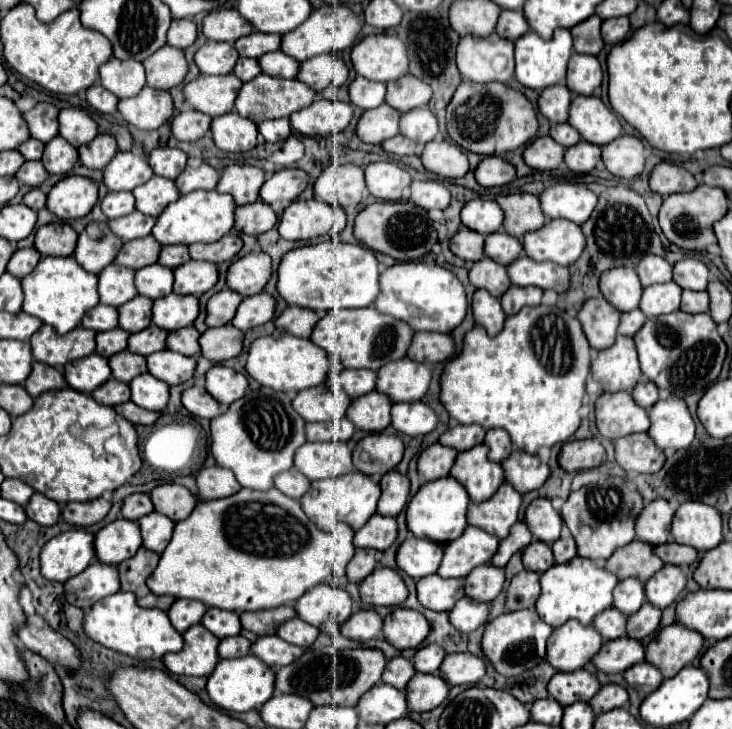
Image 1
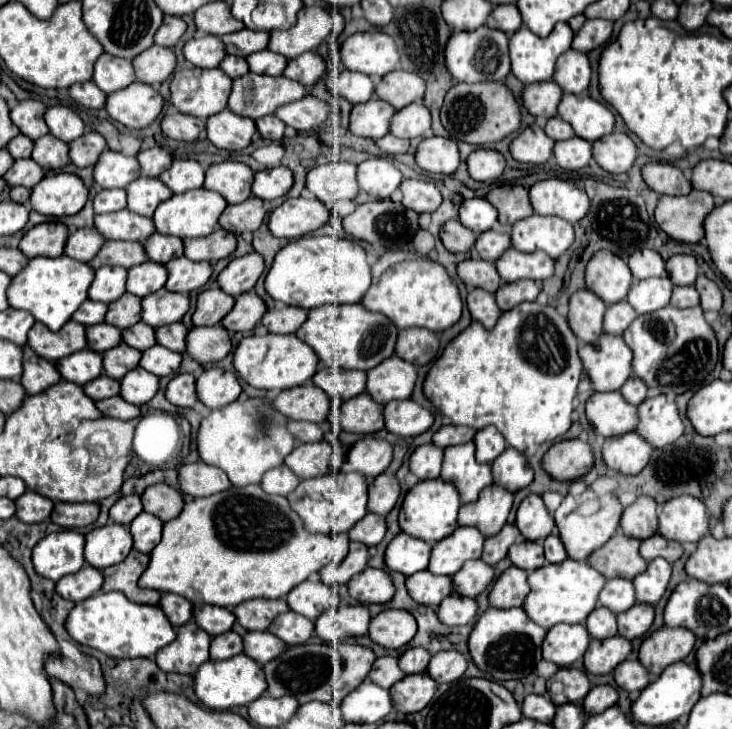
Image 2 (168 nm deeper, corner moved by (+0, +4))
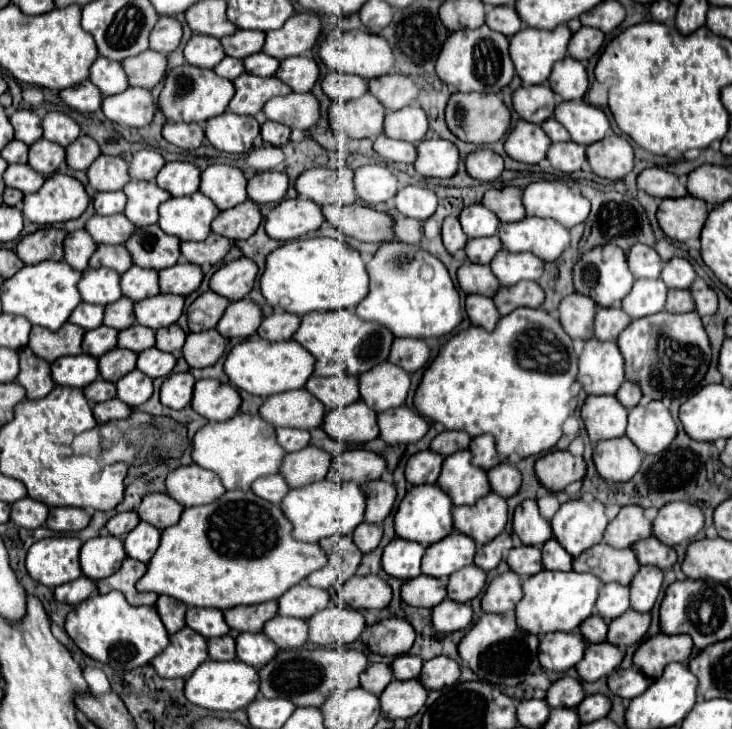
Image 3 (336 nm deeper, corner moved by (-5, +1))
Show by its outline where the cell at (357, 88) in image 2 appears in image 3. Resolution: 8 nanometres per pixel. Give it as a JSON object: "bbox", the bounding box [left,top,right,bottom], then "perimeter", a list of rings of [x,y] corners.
{"bbox":[322,72,368,100],"perimeter":[[[328,72],[322,80],[322,90],[328,94],[332,100],[354,100],[362,94],[368,92],[368,82],[360,76],[352,74],[340,74],[340,72]]]}

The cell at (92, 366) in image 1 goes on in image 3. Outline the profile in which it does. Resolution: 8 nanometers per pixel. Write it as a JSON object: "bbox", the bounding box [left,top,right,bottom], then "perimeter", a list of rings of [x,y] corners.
{"bbox":[52,354,98,388],"perimeter":[[[88,354],[62,356],[52,366],[52,380],[58,386],[84,388],[98,378],[98,360]]]}

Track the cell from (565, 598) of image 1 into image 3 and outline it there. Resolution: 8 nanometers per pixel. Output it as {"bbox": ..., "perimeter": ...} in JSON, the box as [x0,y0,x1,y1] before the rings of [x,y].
{"bbox":[516,570,602,636],"perimeter":[[[542,570],[524,580],[522,590],[524,596],[516,604],[516,620],[518,626],[530,634],[544,636],[548,632],[572,632],[578,628],[582,620],[594,614],[594,602],[598,598],[598,588],[602,582],[592,574],[570,572],[550,572]]]}

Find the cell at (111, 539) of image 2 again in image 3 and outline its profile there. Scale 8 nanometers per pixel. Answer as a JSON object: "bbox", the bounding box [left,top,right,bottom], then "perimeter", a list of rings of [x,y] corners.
{"bbox":[80,534,126,582],"perimeter":[[[106,534],[84,542],[80,550],[80,568],[86,578],[96,582],[114,574],[124,558],[126,552],[122,540]]]}

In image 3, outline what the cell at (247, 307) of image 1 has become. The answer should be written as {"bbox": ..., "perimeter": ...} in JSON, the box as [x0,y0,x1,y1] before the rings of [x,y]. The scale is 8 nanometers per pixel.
{"bbox":[216,298,264,338],"perimeter":[[[242,298],[238,302],[228,304],[228,308],[216,324],[216,330],[226,338],[248,338],[258,330],[262,318],[264,316],[258,304],[254,304],[248,298]]]}

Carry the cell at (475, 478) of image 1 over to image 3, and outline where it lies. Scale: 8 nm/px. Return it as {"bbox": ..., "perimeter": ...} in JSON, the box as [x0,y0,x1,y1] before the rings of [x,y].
{"bbox":[438,452,490,506],"perimeter":[[[454,452],[444,458],[438,486],[454,500],[454,506],[474,504],[490,492],[486,472],[470,462],[470,452]]]}

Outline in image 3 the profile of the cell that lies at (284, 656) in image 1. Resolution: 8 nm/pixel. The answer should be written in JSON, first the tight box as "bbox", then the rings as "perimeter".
{"bbox":[236,632,278,670],"perimeter":[[[244,632],[236,638],[236,658],[242,660],[244,664],[250,664],[252,668],[260,670],[264,664],[268,664],[276,652],[278,646],[274,642],[270,642],[268,636],[264,636],[264,632]]]}

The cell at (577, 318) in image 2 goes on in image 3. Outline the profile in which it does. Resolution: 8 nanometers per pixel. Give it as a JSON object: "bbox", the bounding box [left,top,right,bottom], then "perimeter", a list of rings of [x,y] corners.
{"bbox":[558,294,596,340],"perimeter":[[[582,294],[566,296],[558,306],[558,320],[570,338],[580,340],[592,338],[594,314],[596,314],[596,302]]]}

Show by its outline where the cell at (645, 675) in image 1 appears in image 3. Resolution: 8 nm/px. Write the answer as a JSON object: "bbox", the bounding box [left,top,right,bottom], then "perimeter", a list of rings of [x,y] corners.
{"bbox":[608,668,648,698],"perimeter":[[[630,668],[630,670],[614,670],[610,676],[608,676],[608,688],[614,696],[620,696],[620,698],[636,698],[640,696],[646,688],[648,688],[648,680],[642,672],[638,672],[636,668]]]}

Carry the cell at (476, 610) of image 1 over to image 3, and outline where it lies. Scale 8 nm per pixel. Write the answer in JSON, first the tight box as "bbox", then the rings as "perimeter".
{"bbox":[432,598,472,634],"perimeter":[[[450,598],[442,600],[442,604],[432,608],[432,626],[436,632],[450,634],[462,630],[472,624],[472,608],[470,604],[460,604]]]}

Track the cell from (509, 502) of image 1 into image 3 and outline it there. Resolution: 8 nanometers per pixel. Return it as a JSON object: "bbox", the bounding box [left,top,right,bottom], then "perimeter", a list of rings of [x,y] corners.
{"bbox":[454,492,508,546],"perimeter":[[[494,492],[480,498],[474,506],[454,508],[454,530],[472,536],[482,546],[498,536],[508,522],[506,500]]]}

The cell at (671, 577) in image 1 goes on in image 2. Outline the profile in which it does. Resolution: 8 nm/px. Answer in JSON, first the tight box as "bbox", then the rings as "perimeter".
{"bbox":[633,557,673,605],"perimeter":[[[661,557],[653,559],[649,563],[647,571],[633,579],[637,601],[639,603],[647,603],[647,605],[659,603],[659,599],[663,597],[663,593],[665,593],[665,589],[669,585],[671,569],[673,569],[673,565],[669,561],[665,561]]]}

